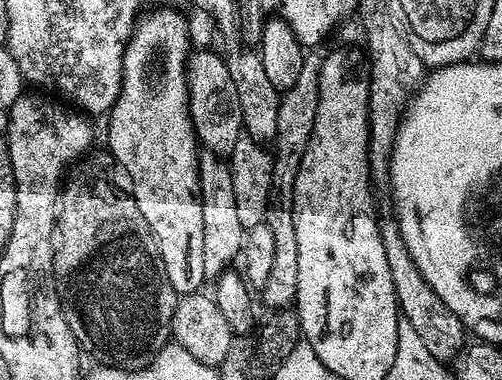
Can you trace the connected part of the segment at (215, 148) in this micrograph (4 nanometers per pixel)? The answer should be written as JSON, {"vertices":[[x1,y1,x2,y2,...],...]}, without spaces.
{"vertices":[[193,50,186,60,186,74,188,115,192,118,192,129,196,133,199,146,217,157,231,156,234,141,240,139,244,122,225,56,215,55,212,51]]}

